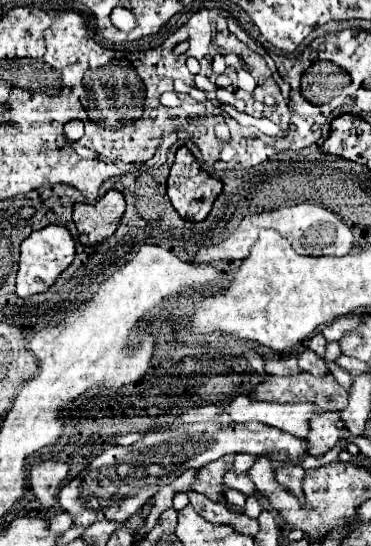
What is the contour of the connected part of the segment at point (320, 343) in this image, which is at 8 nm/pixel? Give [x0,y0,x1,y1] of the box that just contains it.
[308,333,326,359]

